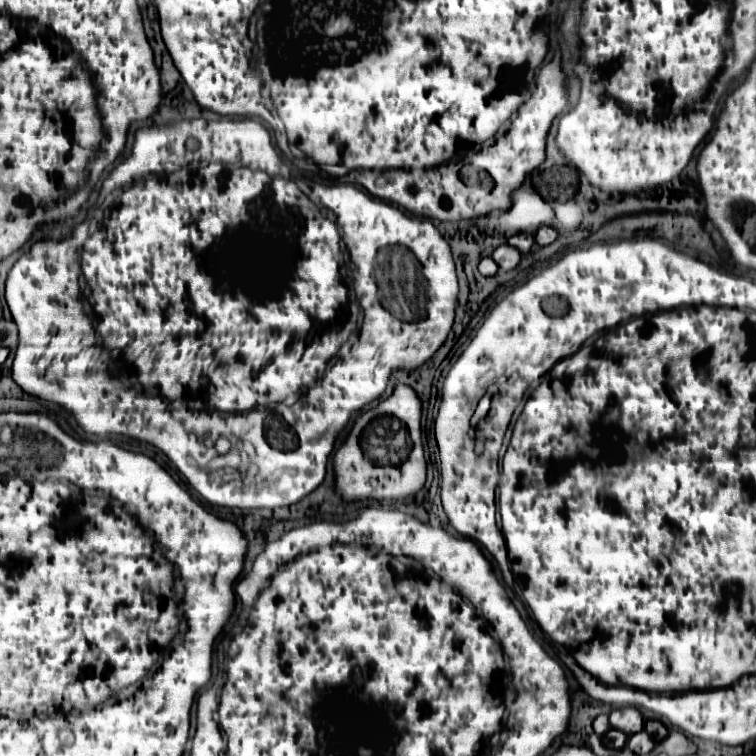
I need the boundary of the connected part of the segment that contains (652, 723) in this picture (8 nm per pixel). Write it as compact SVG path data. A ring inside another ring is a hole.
M646 720L644 730L646 730L656 742L660 742L660 740L664 740L664 738L668 736L668 730L666 730L666 726L664 726L660 720Z

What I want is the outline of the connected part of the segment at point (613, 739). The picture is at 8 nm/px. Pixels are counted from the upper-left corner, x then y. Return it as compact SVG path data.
M610 728L608 732L602 737L603 742L613 749L622 749L627 742L628 736L622 731Z

